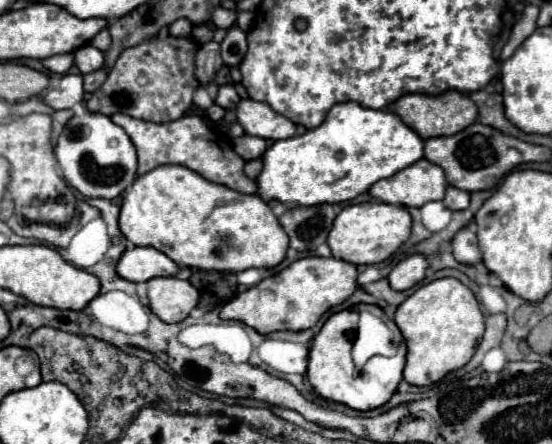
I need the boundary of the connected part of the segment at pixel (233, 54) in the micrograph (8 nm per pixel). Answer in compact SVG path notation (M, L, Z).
M237 26L229 28L225 40L221 42L221 58L229 68L237 68L247 54L247 40L245 32L241 32Z

